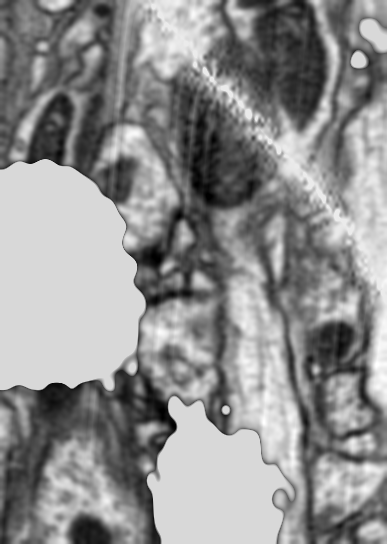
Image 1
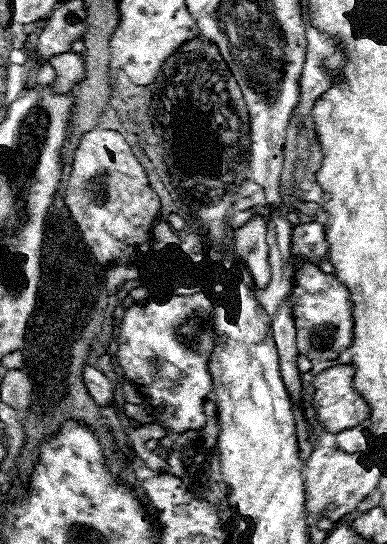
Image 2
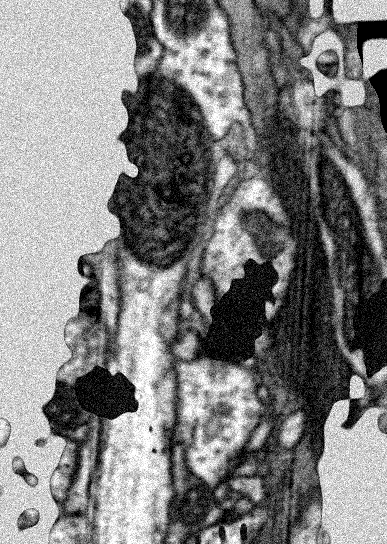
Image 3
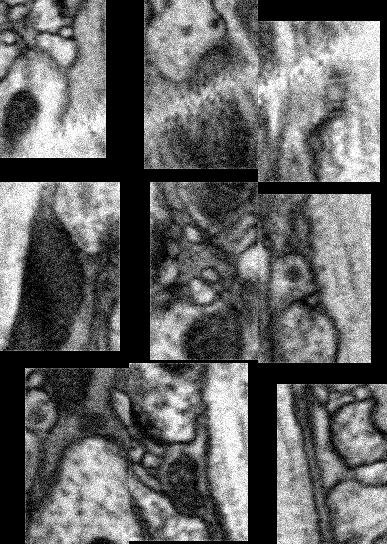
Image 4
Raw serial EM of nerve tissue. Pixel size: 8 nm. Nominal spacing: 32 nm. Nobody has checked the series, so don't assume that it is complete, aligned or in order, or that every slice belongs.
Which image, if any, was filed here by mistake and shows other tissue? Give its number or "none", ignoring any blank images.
none

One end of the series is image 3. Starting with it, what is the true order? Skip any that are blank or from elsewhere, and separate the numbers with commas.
3, 1, 2, 4

